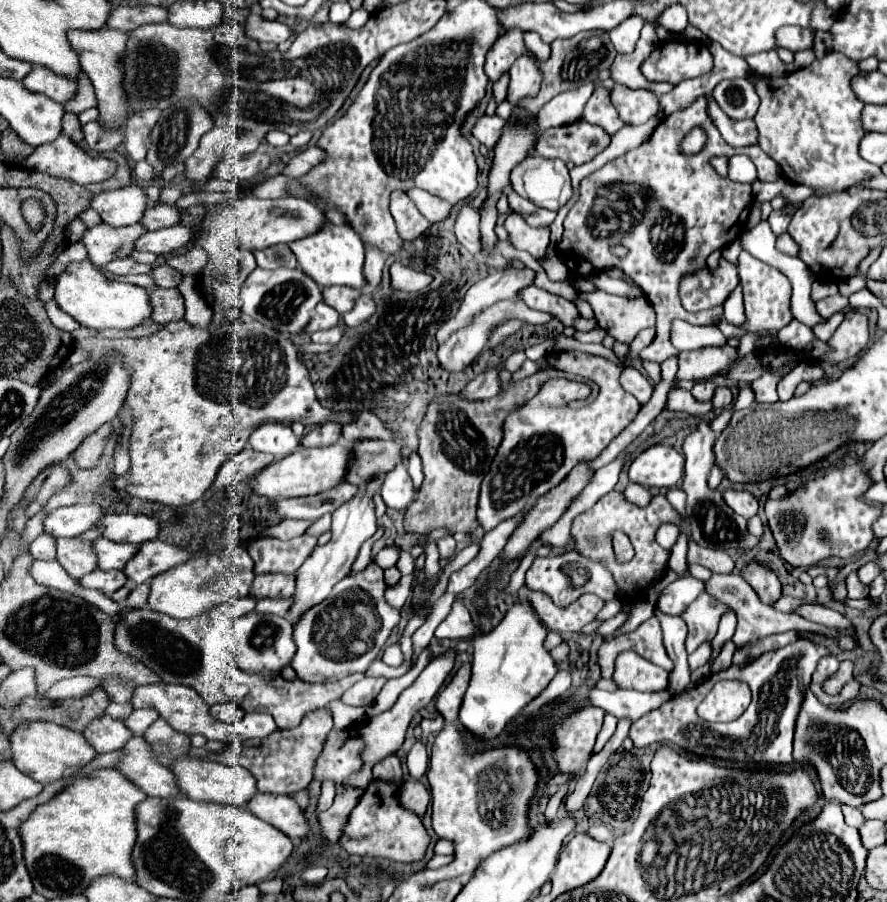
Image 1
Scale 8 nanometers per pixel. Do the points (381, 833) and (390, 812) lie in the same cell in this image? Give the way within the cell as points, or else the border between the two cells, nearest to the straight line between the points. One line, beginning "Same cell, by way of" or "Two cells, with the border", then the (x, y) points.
Same cell, by way of (387, 824)

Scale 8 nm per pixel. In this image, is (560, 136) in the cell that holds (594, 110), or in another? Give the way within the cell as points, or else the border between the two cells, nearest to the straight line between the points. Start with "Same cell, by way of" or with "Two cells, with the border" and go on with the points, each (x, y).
Two cells, with the border (582, 118), (591, 123), (591, 125), (598, 125), (601, 129), (604, 129), (605, 133), (608, 133), (611, 138)

